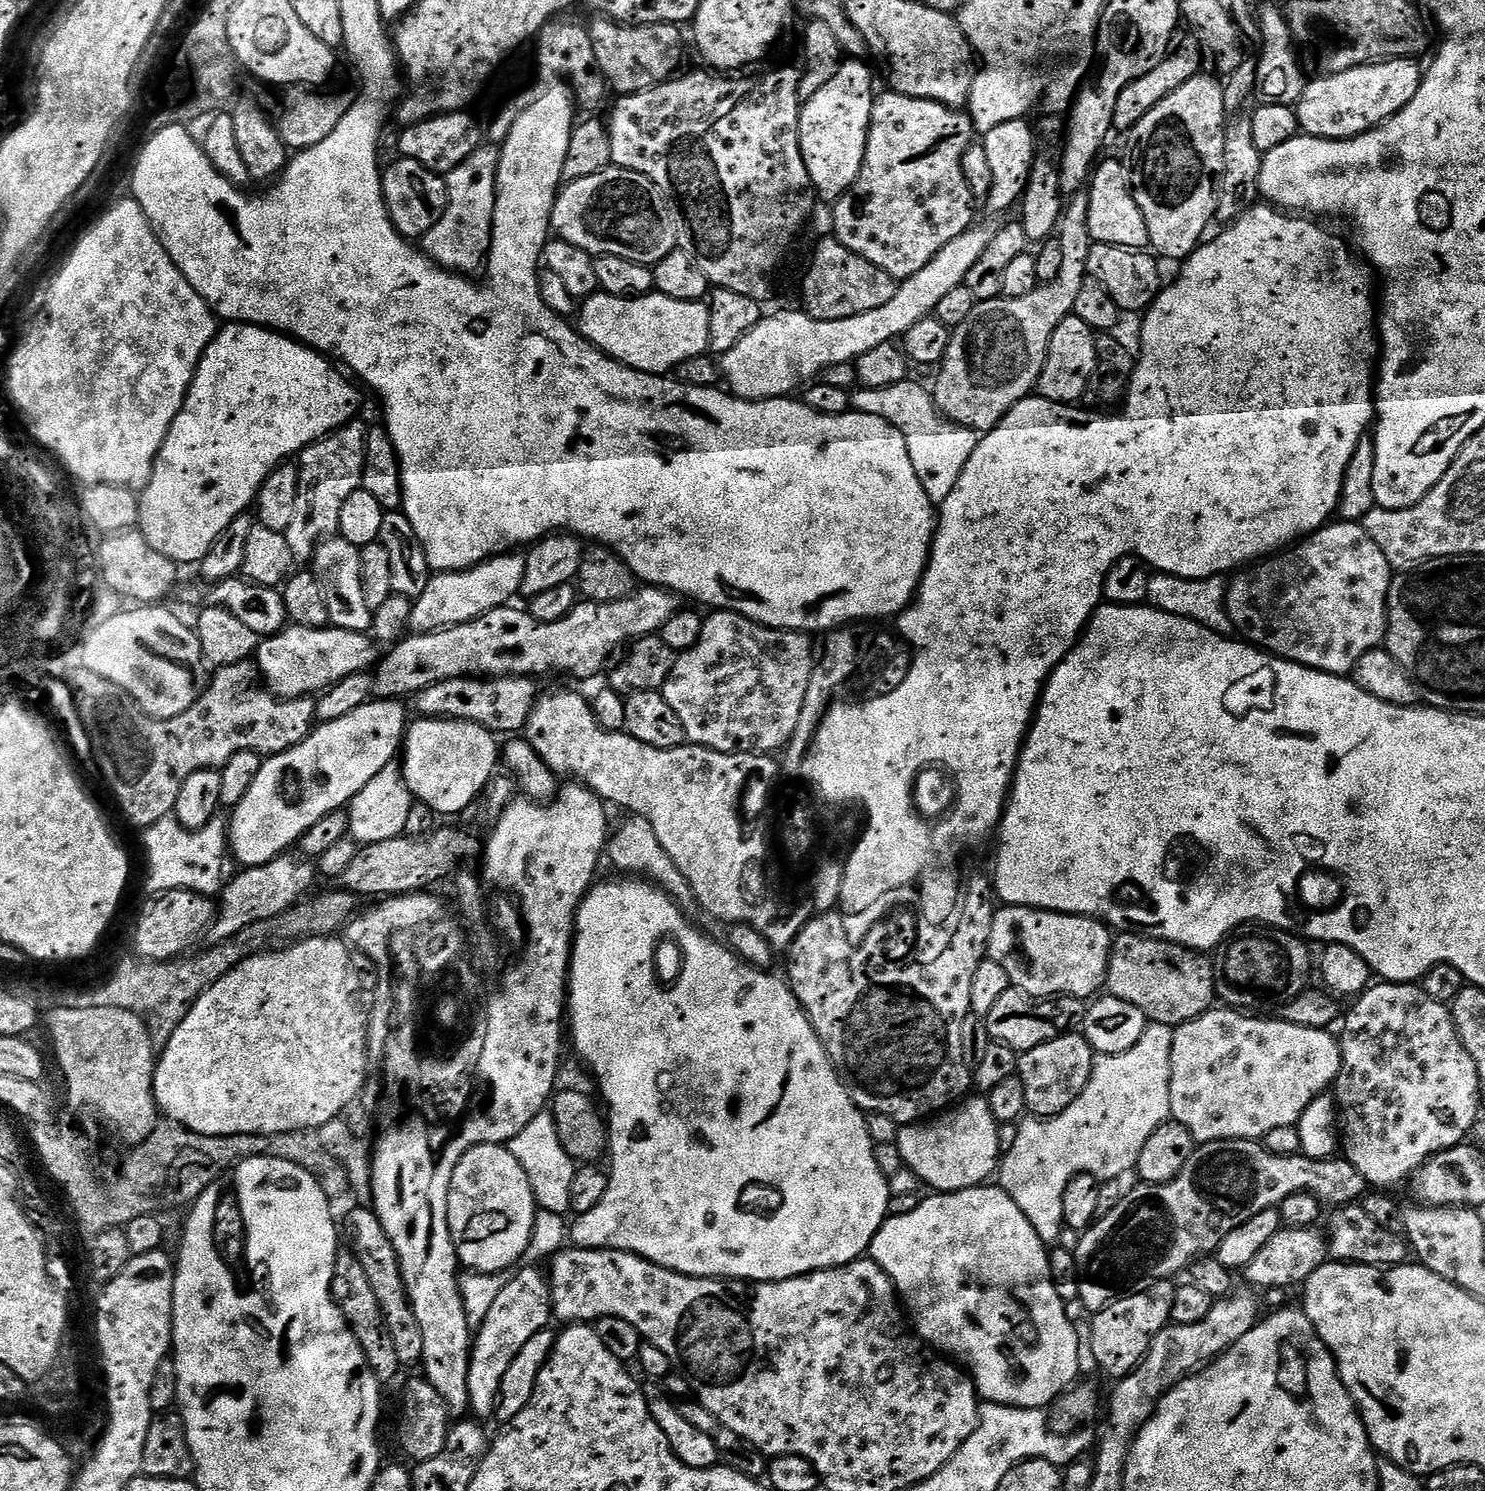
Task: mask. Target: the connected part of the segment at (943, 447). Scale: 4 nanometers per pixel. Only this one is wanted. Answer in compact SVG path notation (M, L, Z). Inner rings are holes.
M912 383L885 388L860 388L851 393L850 404L857 412L874 414L890 421L904 435L906 450L910 450L910 462L914 462L914 470L926 494L933 504L939 506L946 498L950 498L950 490L954 490L958 478L962 478L962 470L966 470L966 462L970 462L970 454L974 454L980 436L975 428L944 419L936 408L931 391Z

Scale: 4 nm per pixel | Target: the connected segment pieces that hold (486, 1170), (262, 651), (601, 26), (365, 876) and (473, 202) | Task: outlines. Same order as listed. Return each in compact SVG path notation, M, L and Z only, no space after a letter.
M479 1144L470 1149L458 1162L450 1182L448 1195L448 1225L456 1247L457 1261L465 1269L478 1273L505 1272L511 1264L521 1263L526 1246L532 1237L538 1205L526 1170L518 1166L518 1158L504 1144Z
M292 624L279 632L276 636L269 636L259 641L254 663L260 669L263 683L269 692L279 696L282 700L293 700L299 696L312 696L319 694L331 684L342 682L350 674L369 671L377 663L378 644L371 635L365 634L360 630L350 628L307 628Z
M596 18L593 24L590 24L588 28L588 34L590 36L590 42L593 43L594 58L596 59L596 69L609 85L614 89L617 88L617 93L627 94L629 92L641 92L647 88L652 88L655 84L663 84L664 81L673 79L677 75L678 69L676 67L680 64L680 31L681 29L675 24L618 24L614 20L607 18Z
M437 827L435 831L420 839L400 835L386 841L363 845L357 851L354 862L338 878L338 884L345 892L367 898L405 896L408 892L423 892L431 884L453 875L461 867L460 860L472 860L481 855L482 840L456 828Z
M481 146L454 171L447 173L448 205L436 223L422 237L422 250L435 264L457 274L476 274L485 267L492 245L492 219L496 205L496 171L500 165L500 149Z

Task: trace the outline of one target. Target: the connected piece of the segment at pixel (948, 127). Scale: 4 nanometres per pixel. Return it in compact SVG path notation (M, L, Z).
M885 90L872 102L872 117L866 142L866 154L862 170L852 183L845 196L835 201L836 213L832 224L836 227L835 239L842 242L854 254L874 262L886 274L898 282L910 274L918 274L946 242L954 242L958 234L973 227L972 203L974 197L970 186L966 186L966 174L962 174L962 154L974 142L972 117L959 108L947 108L946 105L930 100L920 94L905 94Z

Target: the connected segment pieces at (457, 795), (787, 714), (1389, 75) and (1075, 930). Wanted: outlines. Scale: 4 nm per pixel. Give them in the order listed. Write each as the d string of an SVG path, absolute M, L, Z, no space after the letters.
M416 718L407 725L406 735L402 741L402 769L405 786L409 788L413 797L417 801L422 801L427 804L437 817L444 818L444 816L456 816L459 812L464 812L476 800L476 795L483 793L488 787L489 780L492 779L496 768L496 740L497 737L488 729L480 724L471 724L469 720L449 720L447 718Z
M716 610L705 615L702 634L698 638L698 642L690 650L677 655L674 670L670 670L670 678L666 678L662 689L666 702L670 702L674 714L678 714L678 719L682 721L682 730L685 737L693 745L709 748L715 752L779 753L790 742L790 738L794 734L794 726L798 726L798 714L802 714L802 701L806 699L806 690L810 687L810 674L814 674L818 652L817 649L812 649L812 640L811 635L803 632L790 632L786 628L768 628L764 624L754 622L737 612Z
M1393 58L1387 62L1369 62L1360 64L1357 68L1350 68L1345 72L1317 75L1317 80L1309 79L1304 85L1300 100L1294 105L1296 117L1300 123L1300 132L1306 136L1317 136L1327 140L1349 140L1350 138L1369 132L1376 127L1382 118L1398 114L1402 106L1414 98L1420 89L1422 68L1412 58Z
M1000 906L990 926L987 959L998 962L1006 970L1013 988L1020 988L1031 996L1092 998L1105 987L1113 939L1109 925L1095 916L1067 916L1064 912L1046 912L1043 908Z

